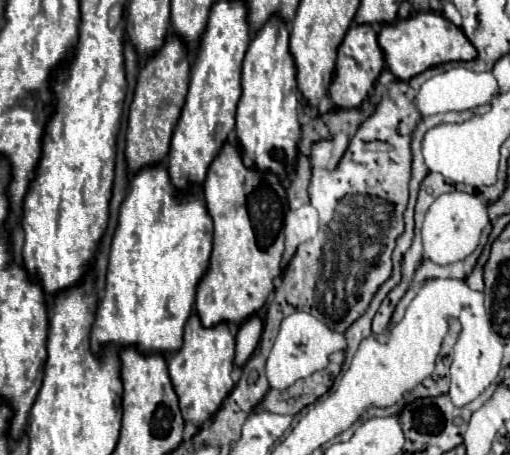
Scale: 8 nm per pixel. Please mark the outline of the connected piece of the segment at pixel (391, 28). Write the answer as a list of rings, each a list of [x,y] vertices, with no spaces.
[[[418,12],[404,20],[382,24],[378,30],[378,46],[384,54],[388,70],[400,80],[410,80],[426,68],[438,66],[442,62],[476,58],[476,48],[472,48],[464,32],[438,12]]]

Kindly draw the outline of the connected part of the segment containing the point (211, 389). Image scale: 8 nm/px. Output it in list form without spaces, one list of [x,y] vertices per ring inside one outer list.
[[[192,314],[184,326],[182,348],[168,358],[168,370],[186,422],[194,422],[196,426],[202,426],[206,420],[212,418],[212,412],[220,408],[224,396],[228,396],[228,392],[232,390],[234,384],[232,368],[234,368],[232,328],[226,322],[206,328],[200,324],[200,318]]]

